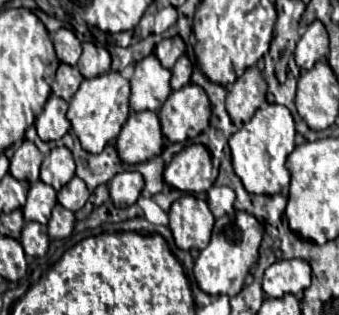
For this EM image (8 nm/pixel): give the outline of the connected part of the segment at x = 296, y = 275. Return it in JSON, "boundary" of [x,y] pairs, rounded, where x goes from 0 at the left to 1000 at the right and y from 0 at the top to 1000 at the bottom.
{"boundary":[[[853,822],[805,835],[776,879],[776,924],[788,943],[835,943],[841,930],[882,930],[917,905],[917,848],[906,829]]]}

